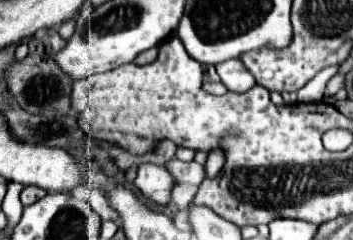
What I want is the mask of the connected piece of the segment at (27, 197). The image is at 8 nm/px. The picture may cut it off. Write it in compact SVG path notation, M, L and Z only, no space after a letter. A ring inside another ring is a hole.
M30 185L30 187L26 187L26 189L22 191L22 195L20 195L20 201L22 201L22 205L26 207L26 205L32 205L34 201L38 201L38 199L46 197L46 195L48 195L48 191L44 191L44 189L40 189L40 187L34 187L34 185Z

